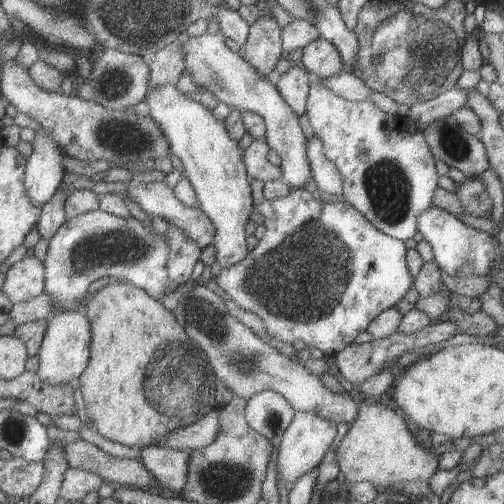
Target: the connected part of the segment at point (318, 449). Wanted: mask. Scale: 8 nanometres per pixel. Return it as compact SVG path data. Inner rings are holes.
M295 411L292 422L281 436L276 460L277 484L294 486L294 482L298 482L300 478L306 476L306 472L316 469L336 438L336 426L335 422L318 416L316 412Z

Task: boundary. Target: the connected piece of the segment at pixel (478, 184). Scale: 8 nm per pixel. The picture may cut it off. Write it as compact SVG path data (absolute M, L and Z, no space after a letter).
M470 175L470 180L459 184L455 193L460 198L466 214L472 214L476 218L491 218L494 207L492 198L477 175Z

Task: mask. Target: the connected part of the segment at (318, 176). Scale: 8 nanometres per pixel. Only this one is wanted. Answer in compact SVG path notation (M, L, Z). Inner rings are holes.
M317 135L307 141L306 156L312 168L312 176L317 182L318 189L326 194L342 196L343 176L334 162L324 154L322 140Z

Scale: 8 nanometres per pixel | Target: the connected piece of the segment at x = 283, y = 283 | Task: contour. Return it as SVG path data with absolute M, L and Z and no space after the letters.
M296 188L284 198L256 201L253 209L264 218L264 237L238 264L221 268L215 280L235 304L257 314L266 332L280 342L292 344L294 340L302 340L308 349L319 348L327 356L334 357L367 330L375 316L396 307L414 287L406 262L405 241L380 232L343 198L335 203L321 203L308 190Z

